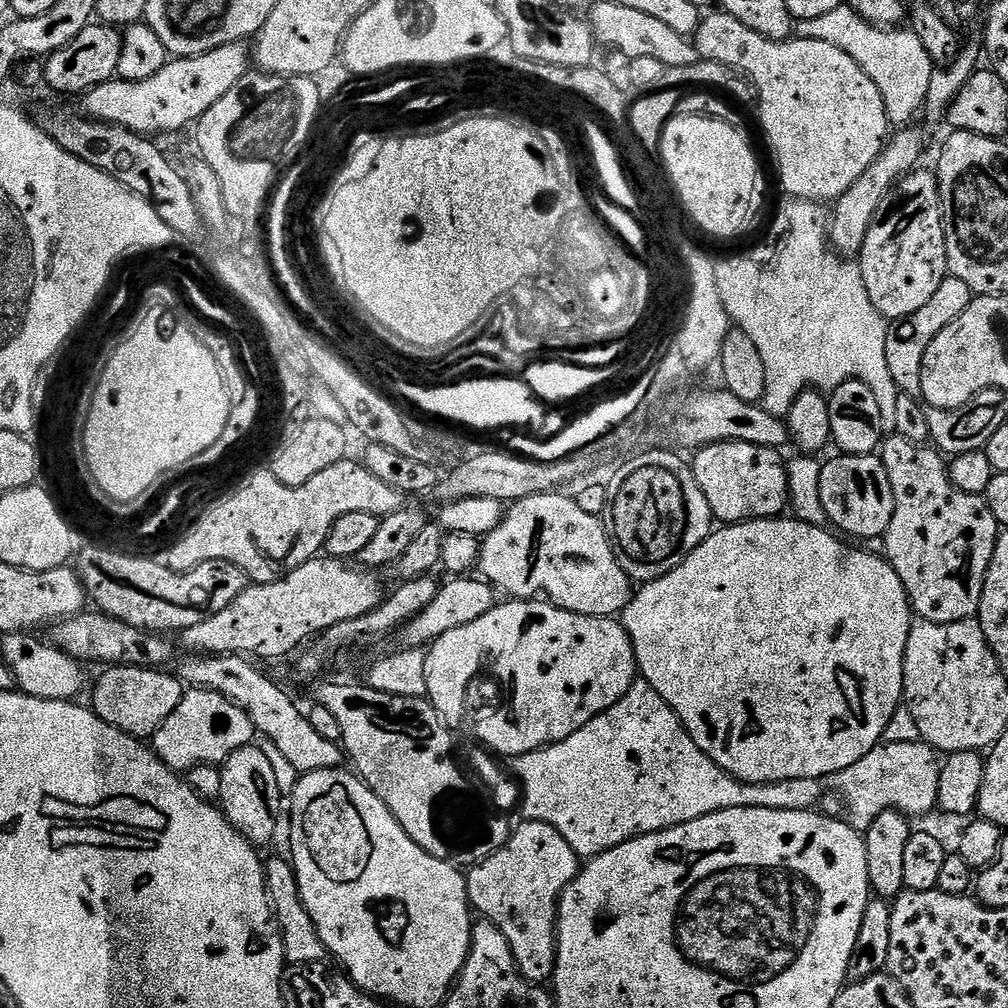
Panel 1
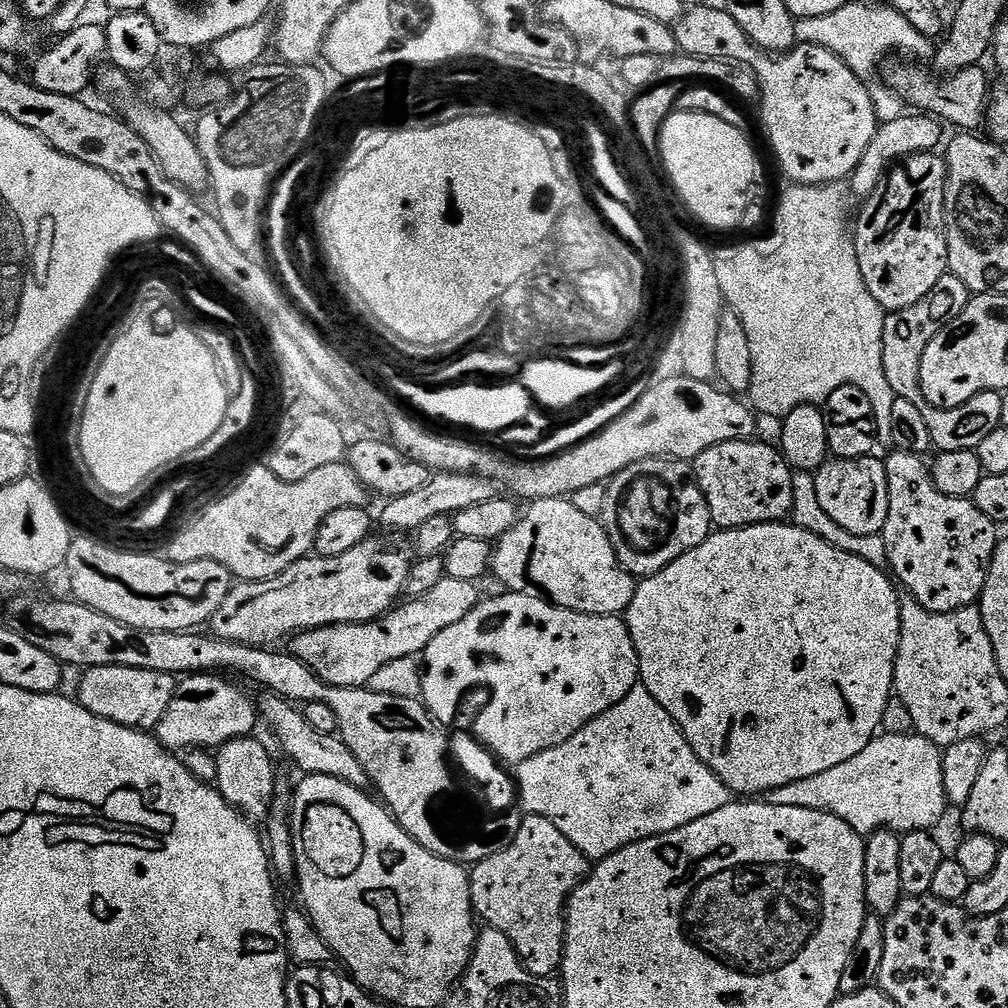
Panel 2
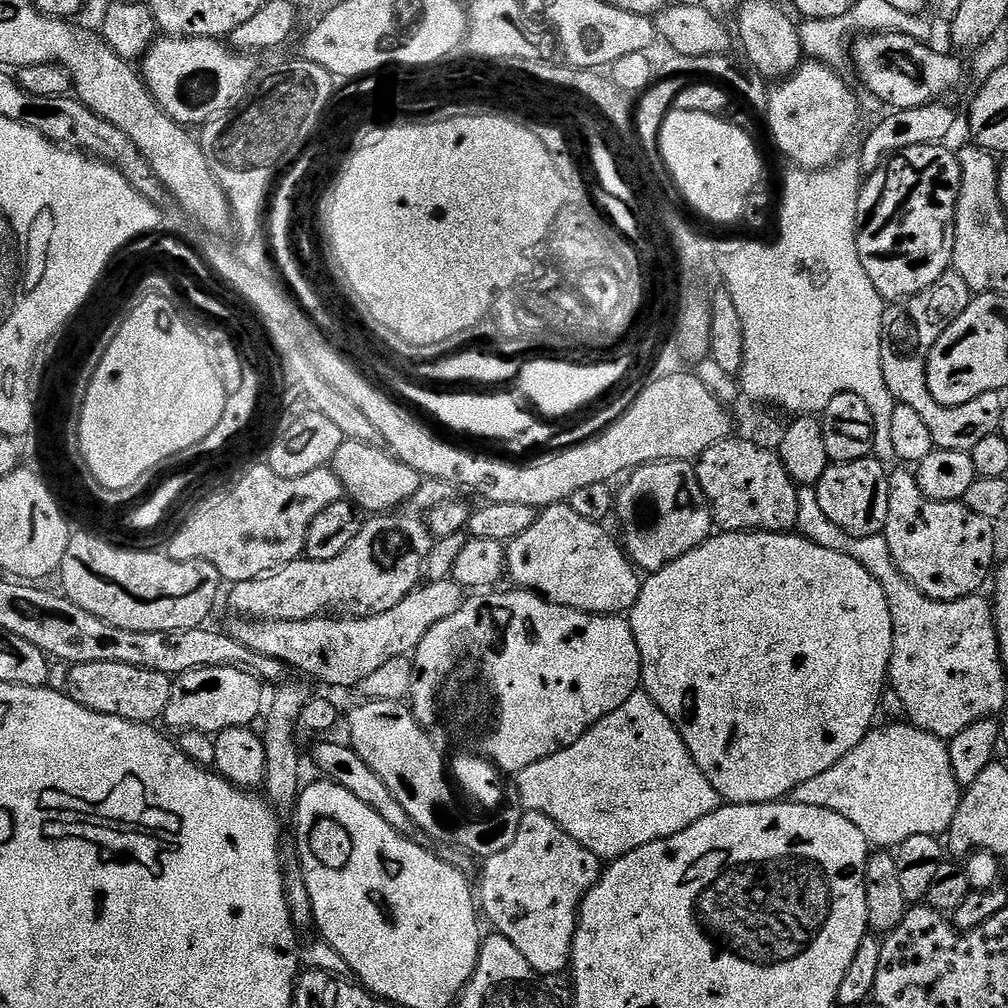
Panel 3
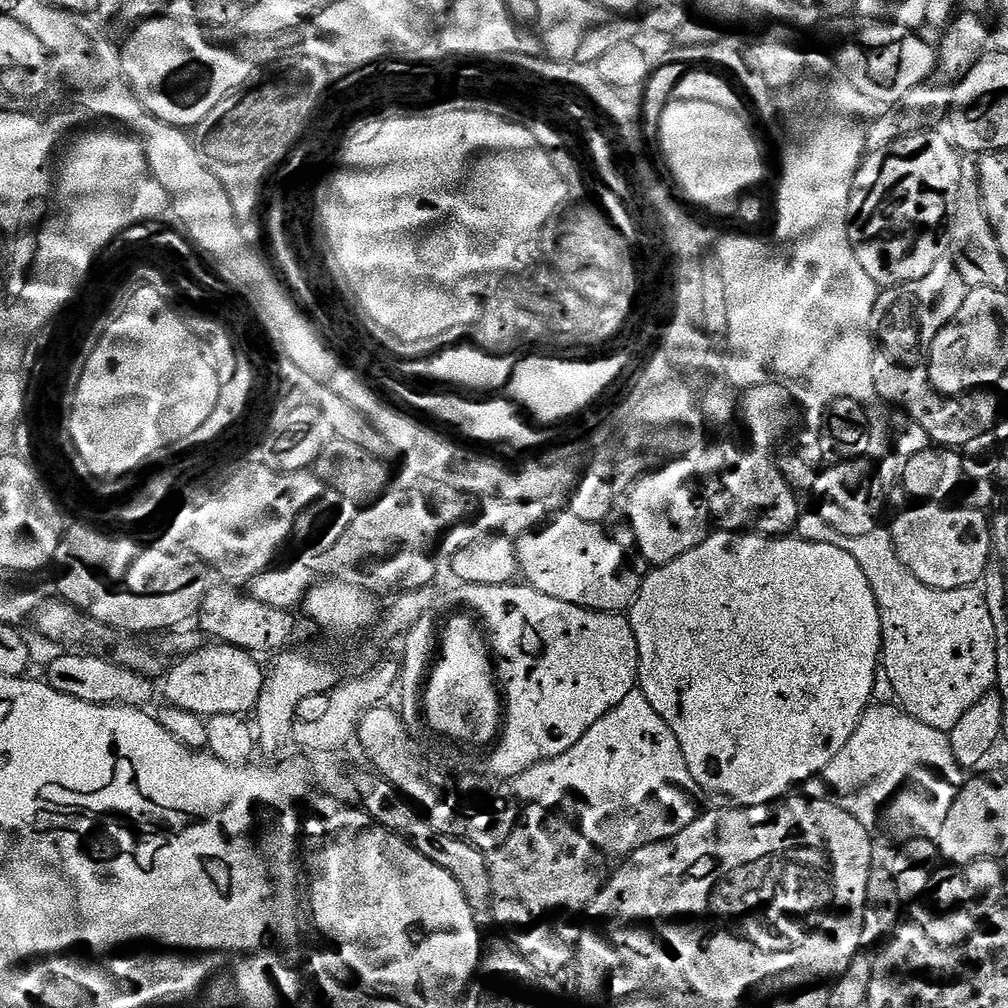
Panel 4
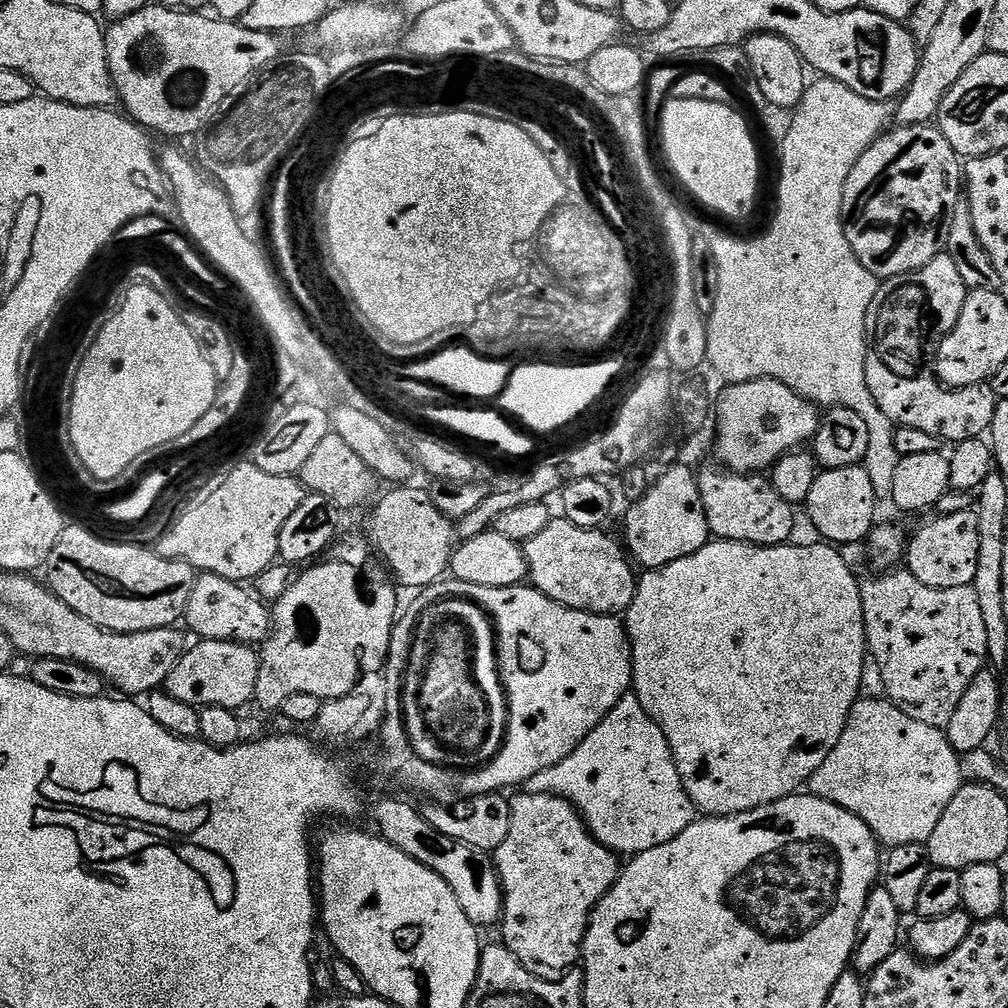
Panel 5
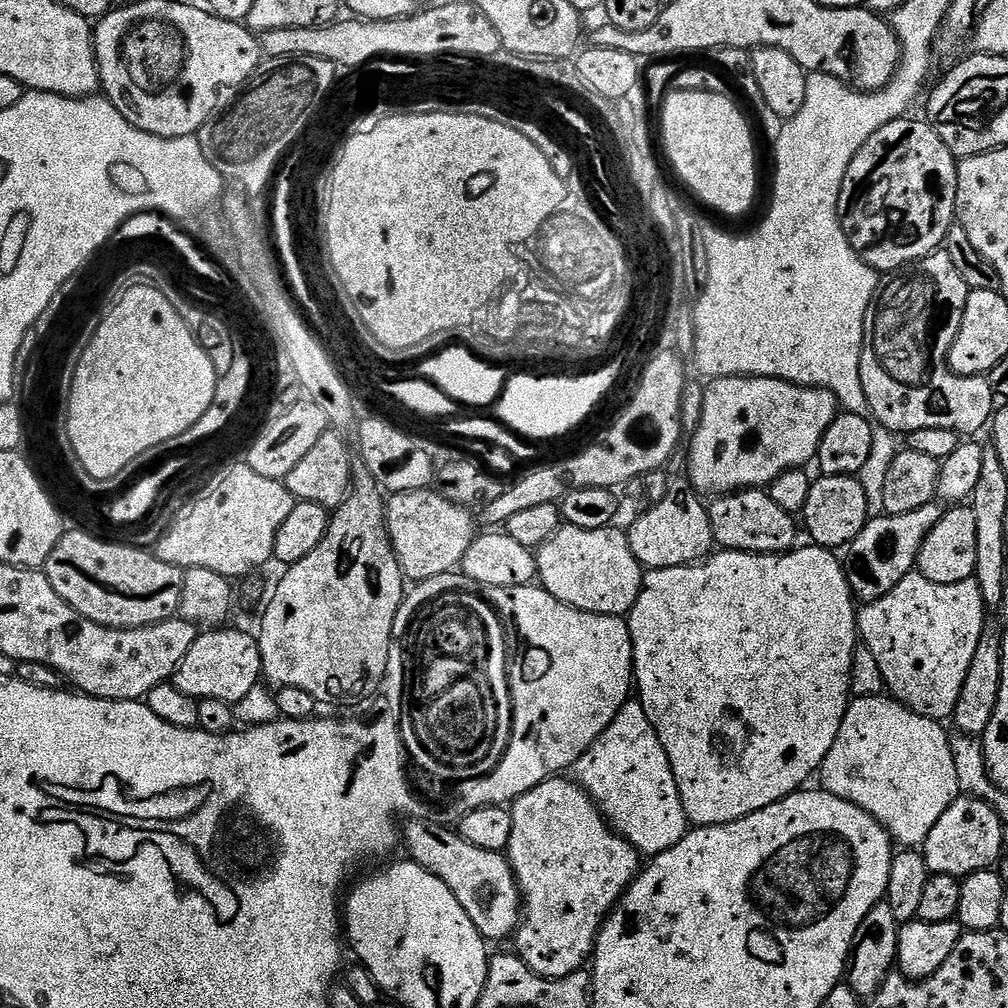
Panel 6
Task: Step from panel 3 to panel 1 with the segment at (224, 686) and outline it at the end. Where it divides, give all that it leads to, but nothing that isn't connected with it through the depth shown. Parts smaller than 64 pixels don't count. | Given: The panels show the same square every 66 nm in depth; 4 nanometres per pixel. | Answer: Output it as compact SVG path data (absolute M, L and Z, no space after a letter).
M188 688L182 702L166 722L150 738L150 747L156 757L177 774L187 774L191 768L199 764L219 766L223 764L234 750L242 750L247 744L257 739L258 733L254 722L234 702L227 700L222 694Z

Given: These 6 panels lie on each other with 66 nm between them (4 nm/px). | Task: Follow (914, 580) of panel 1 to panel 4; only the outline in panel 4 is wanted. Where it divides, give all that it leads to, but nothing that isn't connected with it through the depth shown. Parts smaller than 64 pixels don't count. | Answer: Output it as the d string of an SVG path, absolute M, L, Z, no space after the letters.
M920 502L915 507L908 524L896 520L892 524L892 536L890 532L890 543L901 562L910 570L910 574L914 574L918 582L934 590L958 590L979 585L994 554L994 528L988 525L989 517L978 510L963 506L948 508L952 506L945 506L940 502Z

